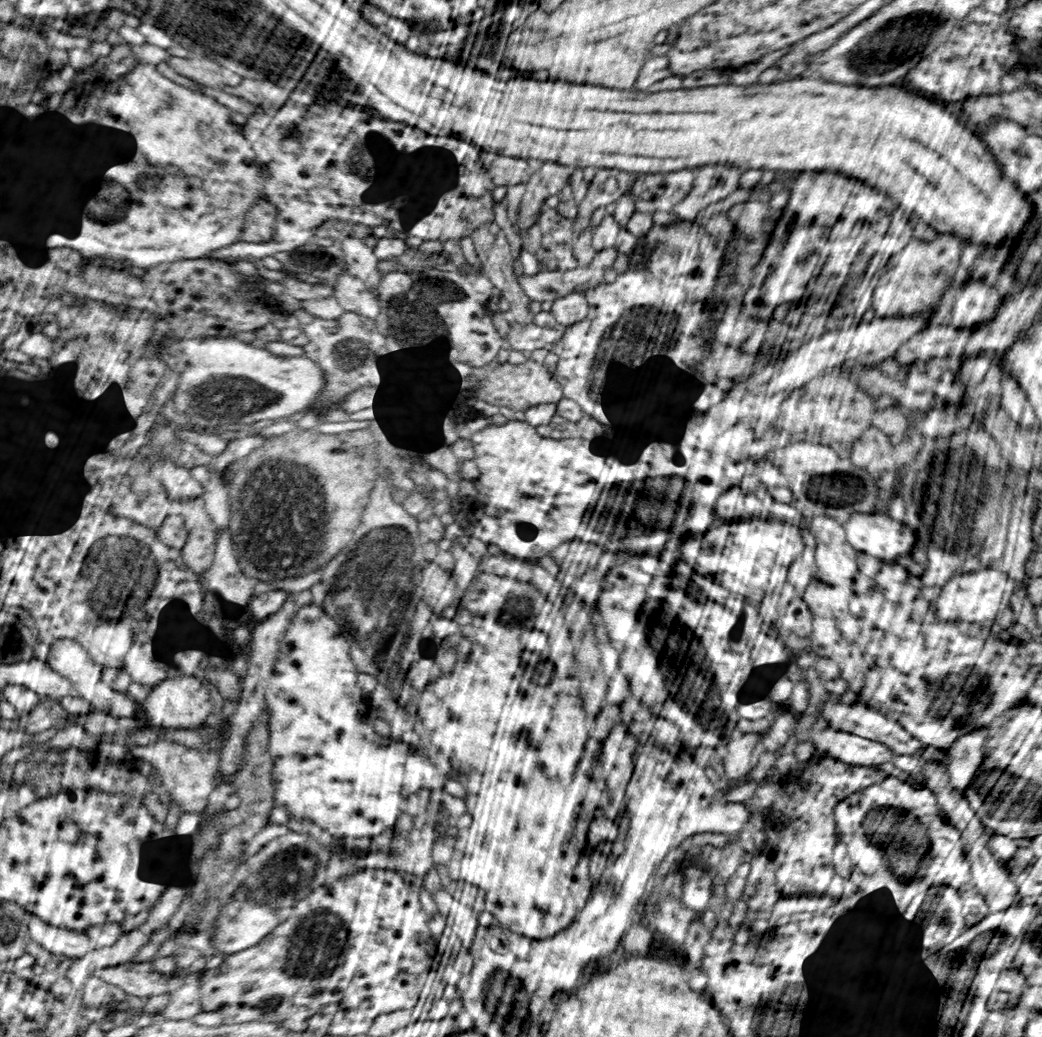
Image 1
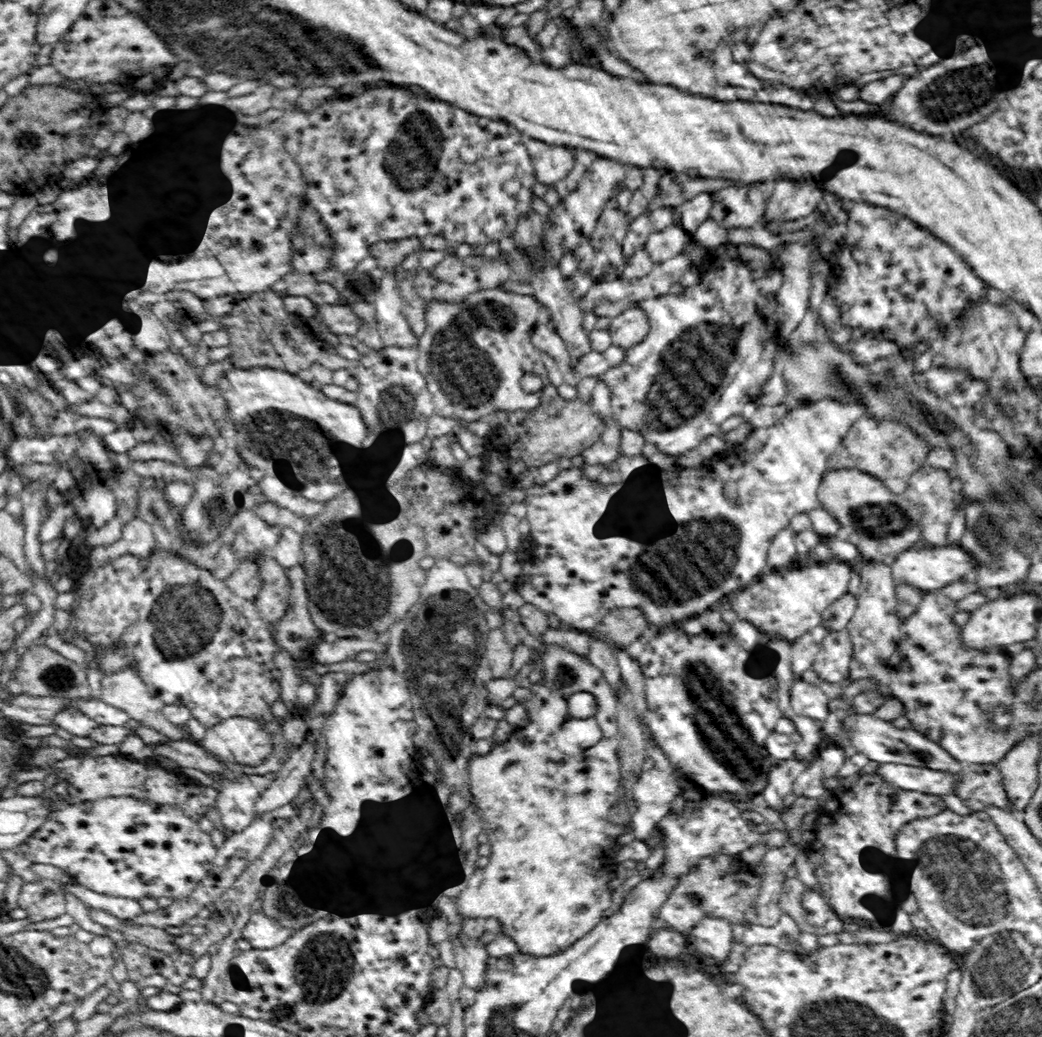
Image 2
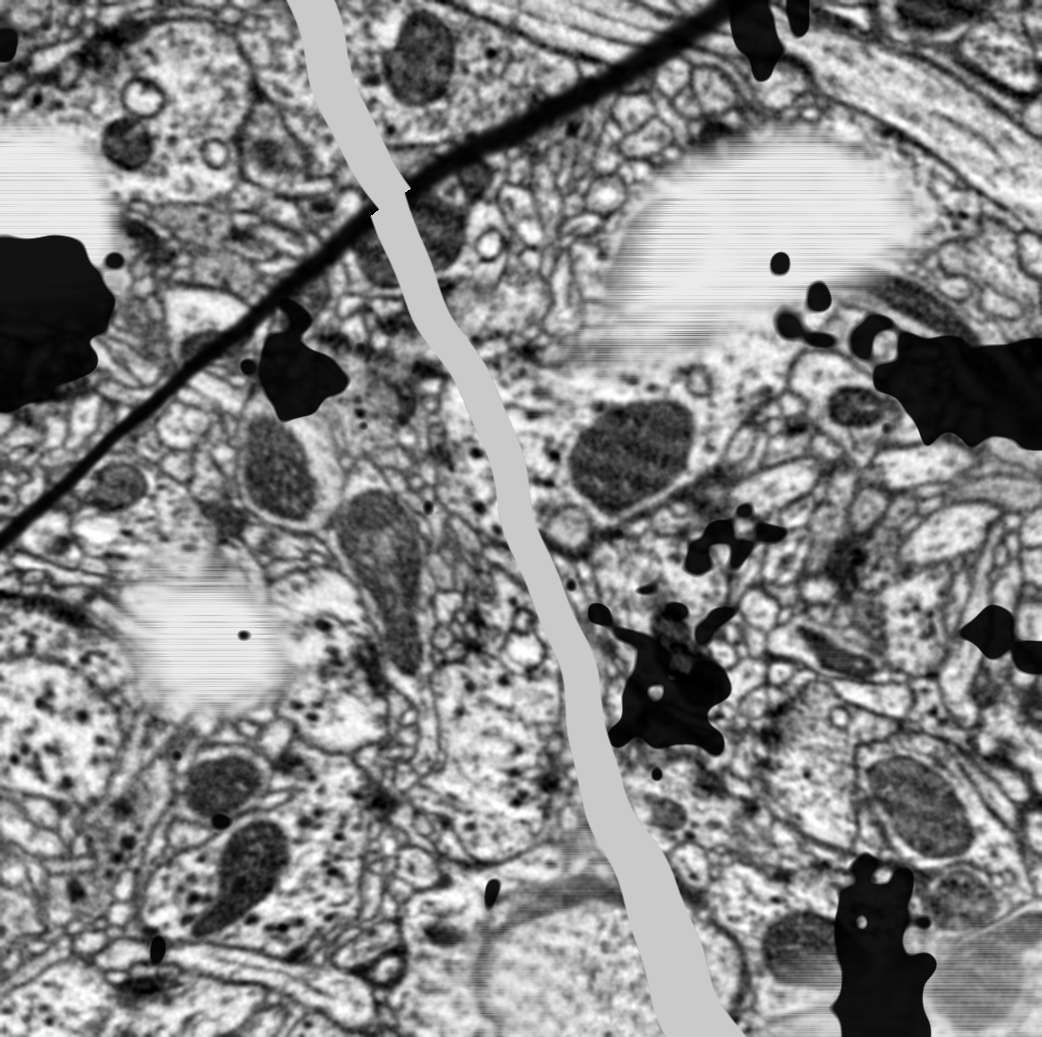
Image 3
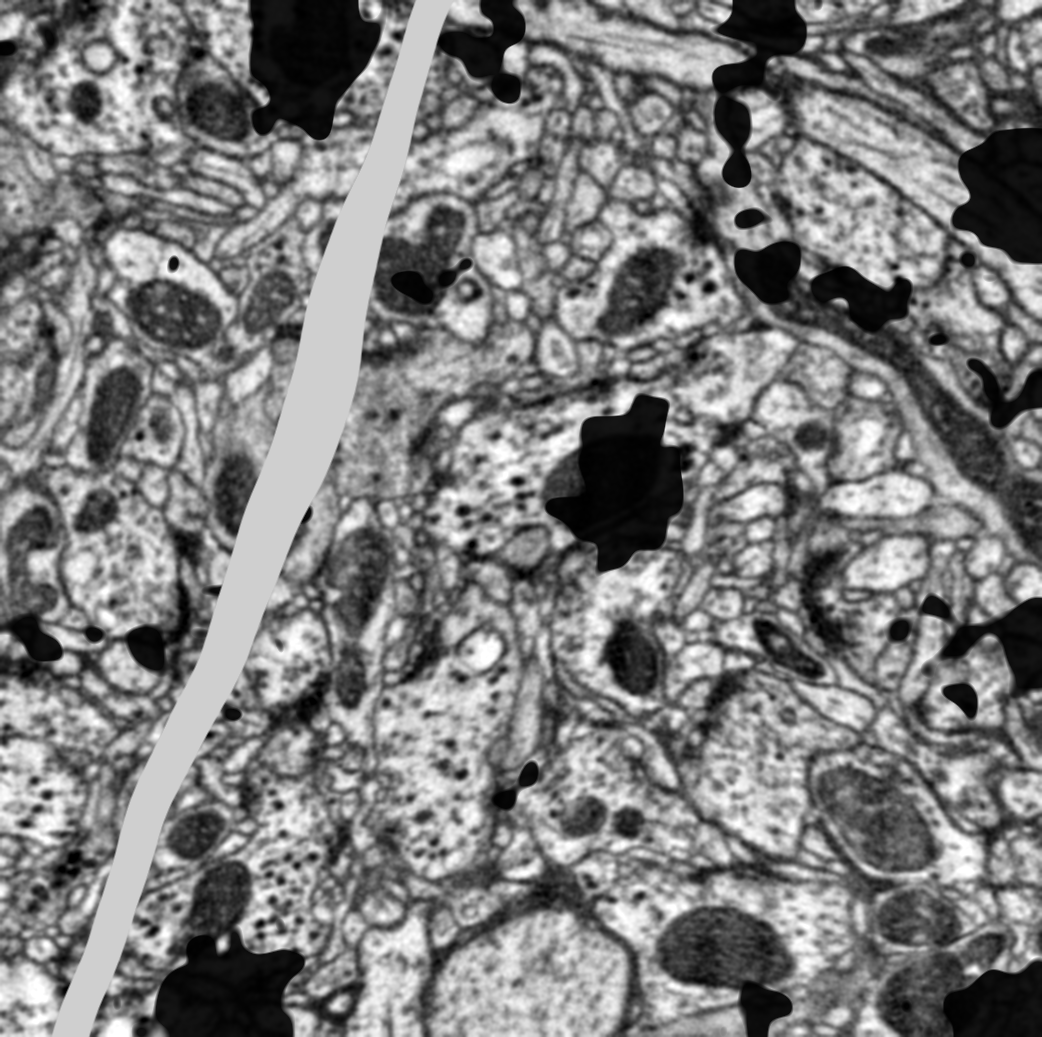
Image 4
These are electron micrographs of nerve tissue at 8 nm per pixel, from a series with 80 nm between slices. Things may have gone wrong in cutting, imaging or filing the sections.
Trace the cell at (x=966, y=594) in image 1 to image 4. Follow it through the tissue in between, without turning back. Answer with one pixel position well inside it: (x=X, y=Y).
(x=894, y=562)

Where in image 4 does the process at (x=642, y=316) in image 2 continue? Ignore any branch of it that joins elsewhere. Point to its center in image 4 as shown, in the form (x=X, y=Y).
(x=589, y=243)

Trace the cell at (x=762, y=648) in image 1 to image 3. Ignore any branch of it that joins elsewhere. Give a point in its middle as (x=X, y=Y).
(x=756, y=608)

